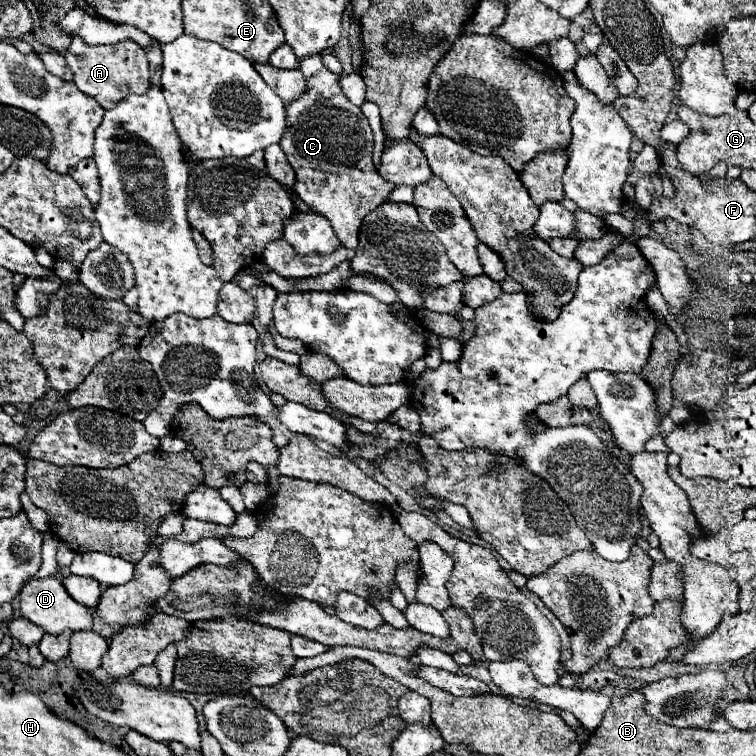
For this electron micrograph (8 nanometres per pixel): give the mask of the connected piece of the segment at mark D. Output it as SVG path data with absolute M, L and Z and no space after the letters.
M48 576L48 578L32 578L24 584L20 592L20 610L26 620L32 624L38 624L48 634L60 634L64 630L92 630L92 610L72 600L72 596L66 594L66 588L62 584L62 576Z

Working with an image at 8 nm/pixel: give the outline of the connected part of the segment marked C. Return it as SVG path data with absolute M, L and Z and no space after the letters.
M306 56L302 60L302 72L308 80L308 90L288 104L288 130L284 138L280 140L282 150L286 152L288 162L292 164L296 172L296 194L308 204L310 210L326 216L338 236L338 240L346 248L358 246L358 228L366 214L370 214L376 206L380 206L388 194L392 192L394 184L386 182L376 166L372 164L372 148L374 148L374 134L364 118L362 110L358 106L352 106L352 102L342 94L338 76L332 74L320 60L320 56Z

